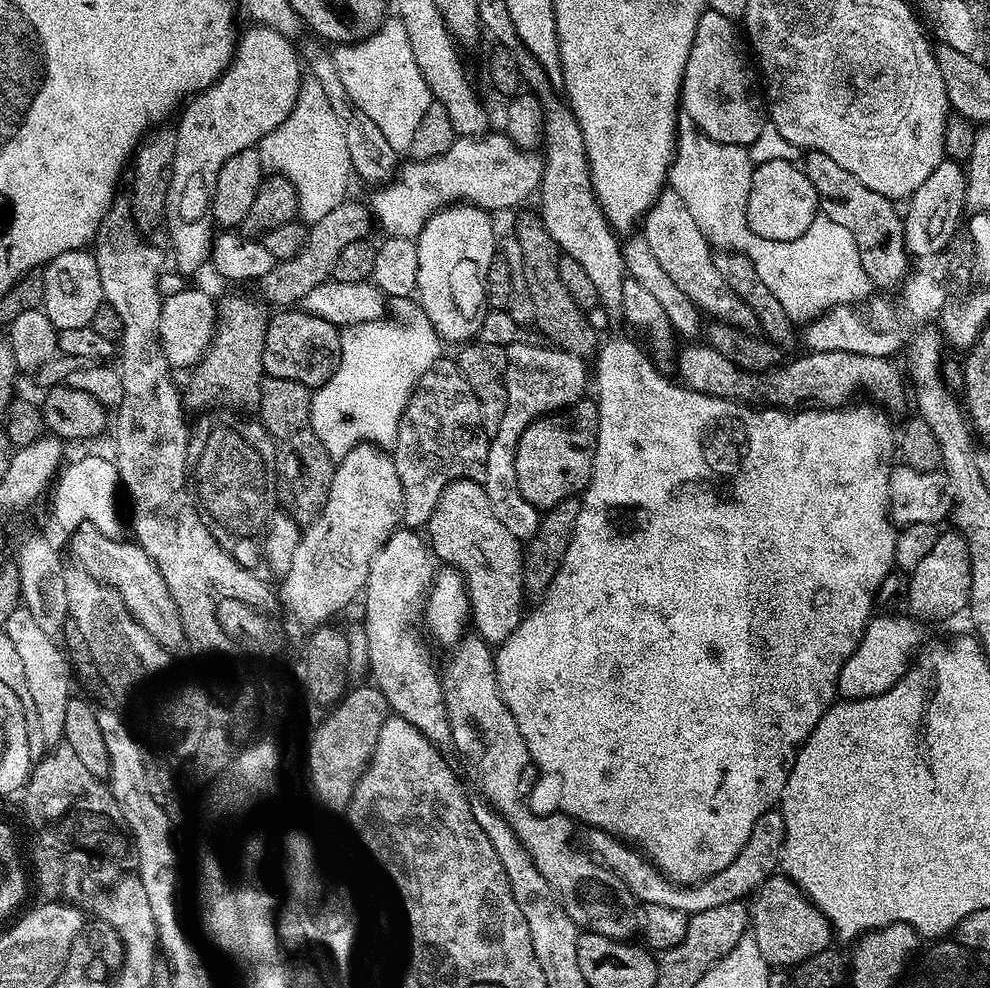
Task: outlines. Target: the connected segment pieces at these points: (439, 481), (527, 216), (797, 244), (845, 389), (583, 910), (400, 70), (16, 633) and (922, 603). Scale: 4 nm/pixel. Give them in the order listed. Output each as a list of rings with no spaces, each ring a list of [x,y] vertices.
[[[442,358],[420,376],[398,422],[398,438],[390,455],[402,478],[403,523],[420,530],[434,514],[440,491],[457,478],[480,480],[488,457],[489,437],[484,432],[478,398],[452,358]]]
[[[535,211],[521,214],[516,224],[516,244],[520,247],[518,258],[526,274],[526,290],[530,290],[530,302],[534,302],[534,328],[557,349],[583,358],[591,357],[598,348],[598,332],[591,328],[585,309],[580,308],[574,298],[570,298],[570,290],[566,290],[562,274],[558,274],[558,262],[562,255],[560,247],[554,238],[550,238],[550,230],[546,230]]]
[[[684,118],[678,124],[678,143],[668,168],[668,184],[682,198],[690,215],[697,222],[698,230],[710,245],[718,250],[743,252],[754,262],[754,270],[758,270],[758,278],[766,282],[770,294],[782,302],[782,310],[793,322],[807,322],[830,311],[839,304],[859,304],[870,296],[870,281],[866,270],[862,270],[862,262],[858,258],[858,246],[854,246],[854,234],[838,226],[829,216],[817,215],[814,222],[802,234],[793,240],[778,242],[770,238],[762,238],[754,234],[748,225],[748,181],[750,164],[747,164],[749,149],[742,144],[723,144],[714,142],[705,136],[691,120]]]
[[[707,343],[685,344],[688,345],[681,350],[680,357],[676,360],[676,368],[680,371],[679,379],[683,387],[692,388],[702,394],[710,394],[714,398],[738,400],[753,406],[785,410],[803,410],[809,406],[838,408],[853,399],[851,396],[855,388],[865,388],[866,391],[872,392],[873,401],[879,402],[888,410],[898,407],[904,400],[905,377],[901,369],[899,372],[887,356],[850,354],[842,350],[808,352],[797,360],[792,360],[789,364],[781,363],[768,372],[747,372],[742,370],[742,366],[734,366],[730,358],[722,358],[722,354],[709,348]]]
[[[465,634],[460,637],[457,644],[451,645],[449,652],[452,653],[448,656],[448,665],[442,668],[442,683],[446,714],[452,735],[450,744],[451,747],[456,747],[456,752],[464,759],[464,764],[468,767],[473,782],[480,787],[479,795],[495,808],[498,815],[506,818],[510,830],[514,830],[514,834],[530,854],[534,866],[538,866],[538,872],[542,874],[542,878],[546,878],[546,882],[550,882],[554,894],[560,899],[560,904],[576,924],[577,929],[597,932],[606,938],[631,941],[635,937],[632,935],[638,932],[636,897],[624,887],[620,877],[608,871],[599,859],[593,858],[587,851],[584,853],[572,848],[574,824],[567,815],[556,811],[557,813],[552,812],[549,816],[539,816],[532,809],[532,783],[535,782],[536,776],[538,777],[538,769],[533,764],[530,750],[518,730],[518,722],[514,722],[514,714],[510,714],[502,694],[498,690],[494,652],[488,641],[475,634]]]
[[[399,18],[385,19],[384,24],[373,36],[357,44],[342,44],[332,52],[332,61],[338,70],[338,78],[342,78],[342,86],[346,86],[348,99],[382,130],[382,138],[394,146],[397,154],[407,153],[414,130],[422,114],[426,114],[426,106],[434,101],[432,92],[426,86],[426,78],[414,60],[410,48],[410,38],[406,36],[406,26]]]
[[[23,606],[15,608],[10,618],[6,618],[2,630],[8,635],[10,642],[14,642],[22,670],[26,670],[26,690],[30,690],[27,703],[34,713],[34,727],[41,732],[43,741],[48,746],[61,743],[66,726],[66,706],[73,692],[68,685],[68,660],[64,657],[63,650],[56,645],[57,637],[41,630],[34,614],[30,614],[30,610]]]
[[[955,530],[941,531],[938,542],[930,549],[930,554],[918,562],[918,566],[908,576],[907,611],[921,621],[940,620],[952,616],[969,607],[972,595],[972,563],[966,542]]]

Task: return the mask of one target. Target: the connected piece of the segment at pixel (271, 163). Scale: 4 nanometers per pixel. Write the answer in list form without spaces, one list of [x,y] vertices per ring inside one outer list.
[[[300,92],[294,102],[294,110],[284,121],[266,138],[262,138],[258,145],[263,167],[269,173],[285,176],[294,186],[298,194],[298,216],[301,221],[314,225],[318,218],[326,218],[334,206],[343,204],[349,195],[348,183],[354,180],[352,163],[350,162],[350,150],[346,150],[346,134],[342,134],[342,122],[338,122],[338,114],[330,107],[326,94],[321,92]]]

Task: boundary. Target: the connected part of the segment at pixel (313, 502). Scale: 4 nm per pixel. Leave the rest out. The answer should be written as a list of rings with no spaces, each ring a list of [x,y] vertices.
[[[311,427],[298,430],[279,441],[276,450],[276,498],[297,524],[311,524],[322,506],[326,506],[330,482],[335,473],[334,457],[328,453],[326,446],[322,446],[318,434],[314,434]]]

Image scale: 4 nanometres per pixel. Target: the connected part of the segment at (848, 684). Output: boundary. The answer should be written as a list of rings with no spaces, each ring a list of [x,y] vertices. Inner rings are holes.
[[[880,614],[869,620],[864,637],[854,654],[850,654],[846,666],[842,666],[842,674],[838,674],[837,693],[846,700],[861,700],[890,690],[906,675],[914,653],[921,647],[924,632],[920,627],[921,621],[908,614]]]

